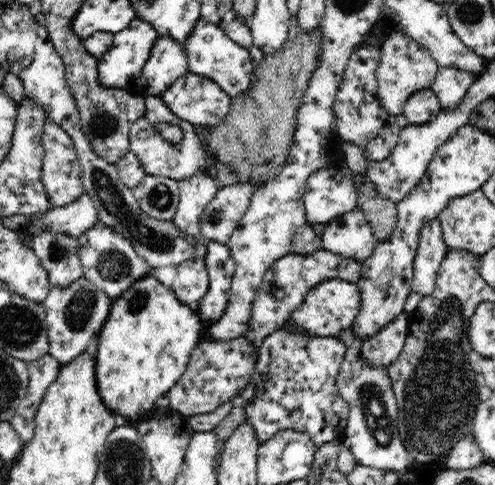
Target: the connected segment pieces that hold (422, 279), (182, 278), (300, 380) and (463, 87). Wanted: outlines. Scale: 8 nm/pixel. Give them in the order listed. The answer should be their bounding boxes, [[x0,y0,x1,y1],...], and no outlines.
[[412,217,449,297],[171,259,209,311],[239,324,349,449],[430,67,478,109]]

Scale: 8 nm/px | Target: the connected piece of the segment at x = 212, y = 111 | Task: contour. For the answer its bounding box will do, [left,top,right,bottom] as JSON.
[158,70,235,126]

